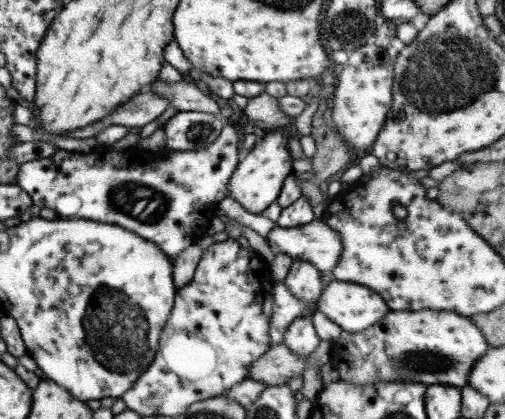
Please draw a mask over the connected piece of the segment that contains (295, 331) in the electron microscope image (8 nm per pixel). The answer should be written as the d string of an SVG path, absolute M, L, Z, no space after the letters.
M297 317L292 320L284 332L283 340L292 352L302 357L309 357L320 343L311 317Z

